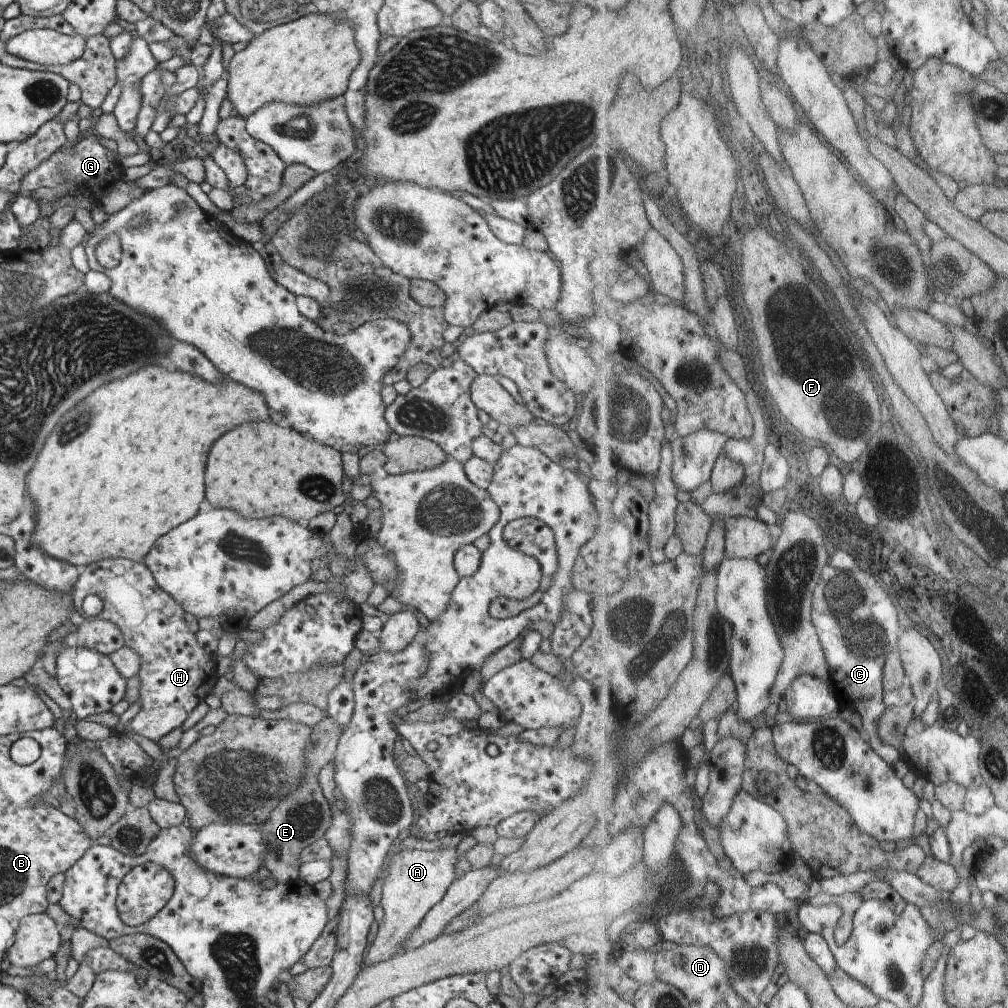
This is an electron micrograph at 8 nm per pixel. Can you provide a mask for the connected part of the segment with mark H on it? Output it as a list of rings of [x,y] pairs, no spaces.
[[[104,559],[91,562],[81,568],[80,575],[74,584],[73,603],[75,609],[82,608],[82,600],[90,594],[100,594],[104,600],[104,610],[98,617],[101,621],[108,619],[120,627],[126,646],[133,648],[141,658],[141,667],[138,676],[141,680],[139,699],[141,709],[126,726],[118,724],[117,732],[131,732],[146,736],[158,744],[162,736],[166,736],[182,723],[198,704],[214,690],[218,679],[214,657],[207,654],[199,645],[194,633],[190,632],[186,620],[185,610],[169,595],[162,590],[155,581],[149,568],[142,562],[137,563],[130,559]]]

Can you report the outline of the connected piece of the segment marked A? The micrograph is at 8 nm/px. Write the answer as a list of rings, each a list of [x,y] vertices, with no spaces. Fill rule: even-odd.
[[[403,848],[391,858],[382,889],[382,922],[379,924],[376,939],[363,960],[363,968],[387,961],[404,952],[403,945],[407,938],[428,911],[442,900],[449,884],[458,877],[455,873],[457,858],[456,848],[434,851]]]

